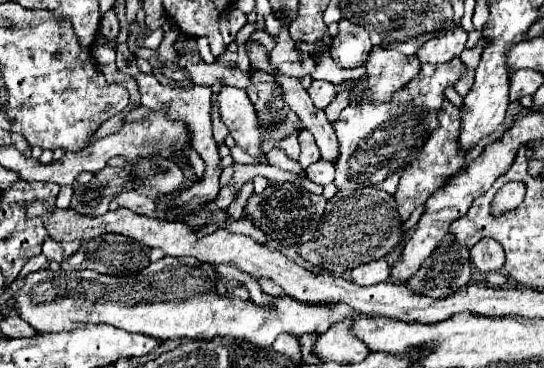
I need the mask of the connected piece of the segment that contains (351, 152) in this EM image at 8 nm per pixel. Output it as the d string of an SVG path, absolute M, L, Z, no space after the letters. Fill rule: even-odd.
M454 59L442 65L422 65L416 83L410 83L392 103L364 103L364 107L346 107L332 127L338 135L340 145L340 167L336 167L336 187L358 191L360 187L376 187L386 193L394 193L398 179L416 159L424 139L436 129L440 103L444 101L444 89L450 83L456 83L464 73L464 63Z

